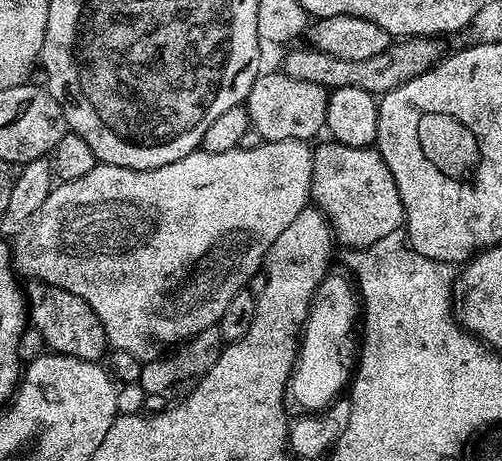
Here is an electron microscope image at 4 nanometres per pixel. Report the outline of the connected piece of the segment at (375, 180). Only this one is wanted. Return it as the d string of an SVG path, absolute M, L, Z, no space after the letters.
M328 140L328 145L316 148L313 153L311 166L311 197L314 204L320 209L330 223L334 236L343 247L351 249L364 249L381 239L385 235L393 235L404 228L405 218L401 195L397 191L397 183L383 162L383 157L374 148L358 149L348 145L340 145L338 141Z

